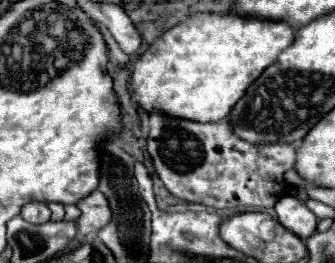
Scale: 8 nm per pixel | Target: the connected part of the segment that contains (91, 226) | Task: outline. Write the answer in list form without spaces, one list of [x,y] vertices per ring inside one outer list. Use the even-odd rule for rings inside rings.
[[[95,190],[87,198],[79,200],[77,208],[81,210],[79,234],[83,236],[97,234],[101,228],[105,228],[111,222],[111,208],[101,190]]]

